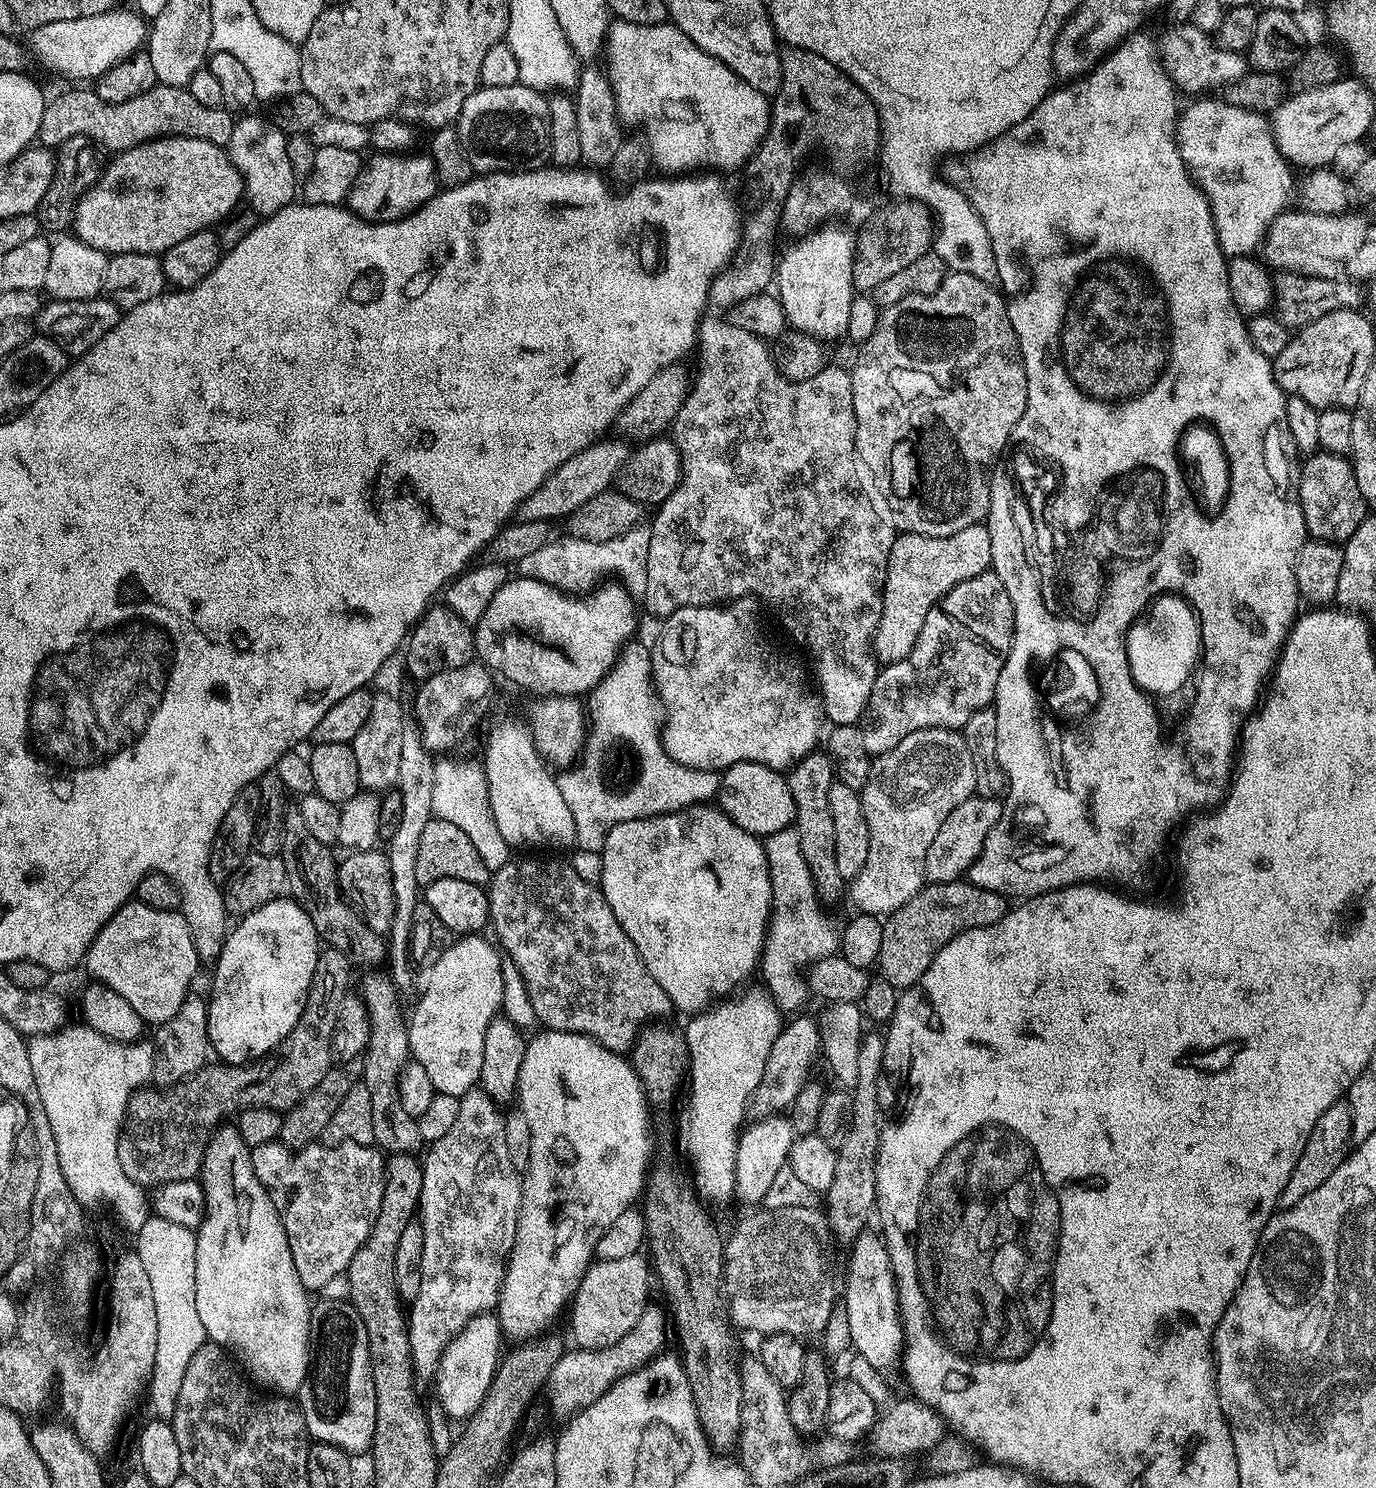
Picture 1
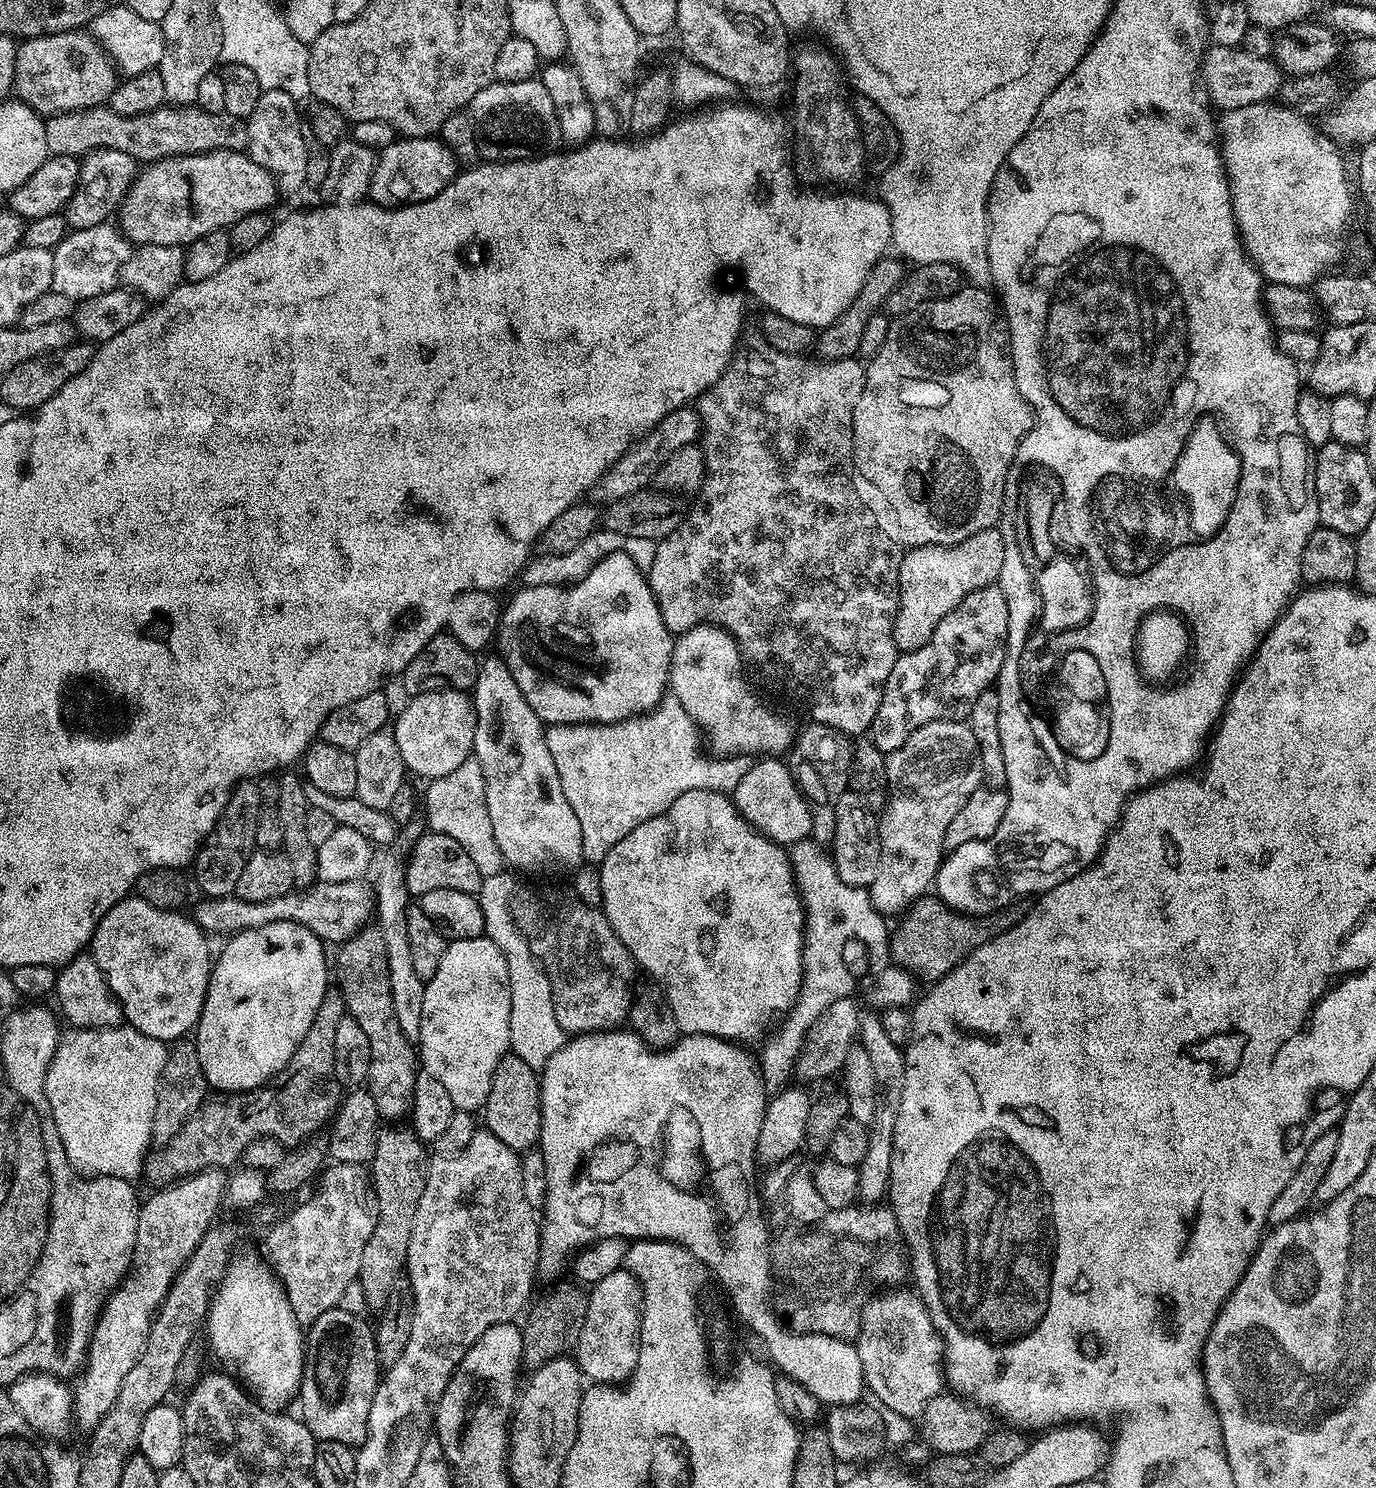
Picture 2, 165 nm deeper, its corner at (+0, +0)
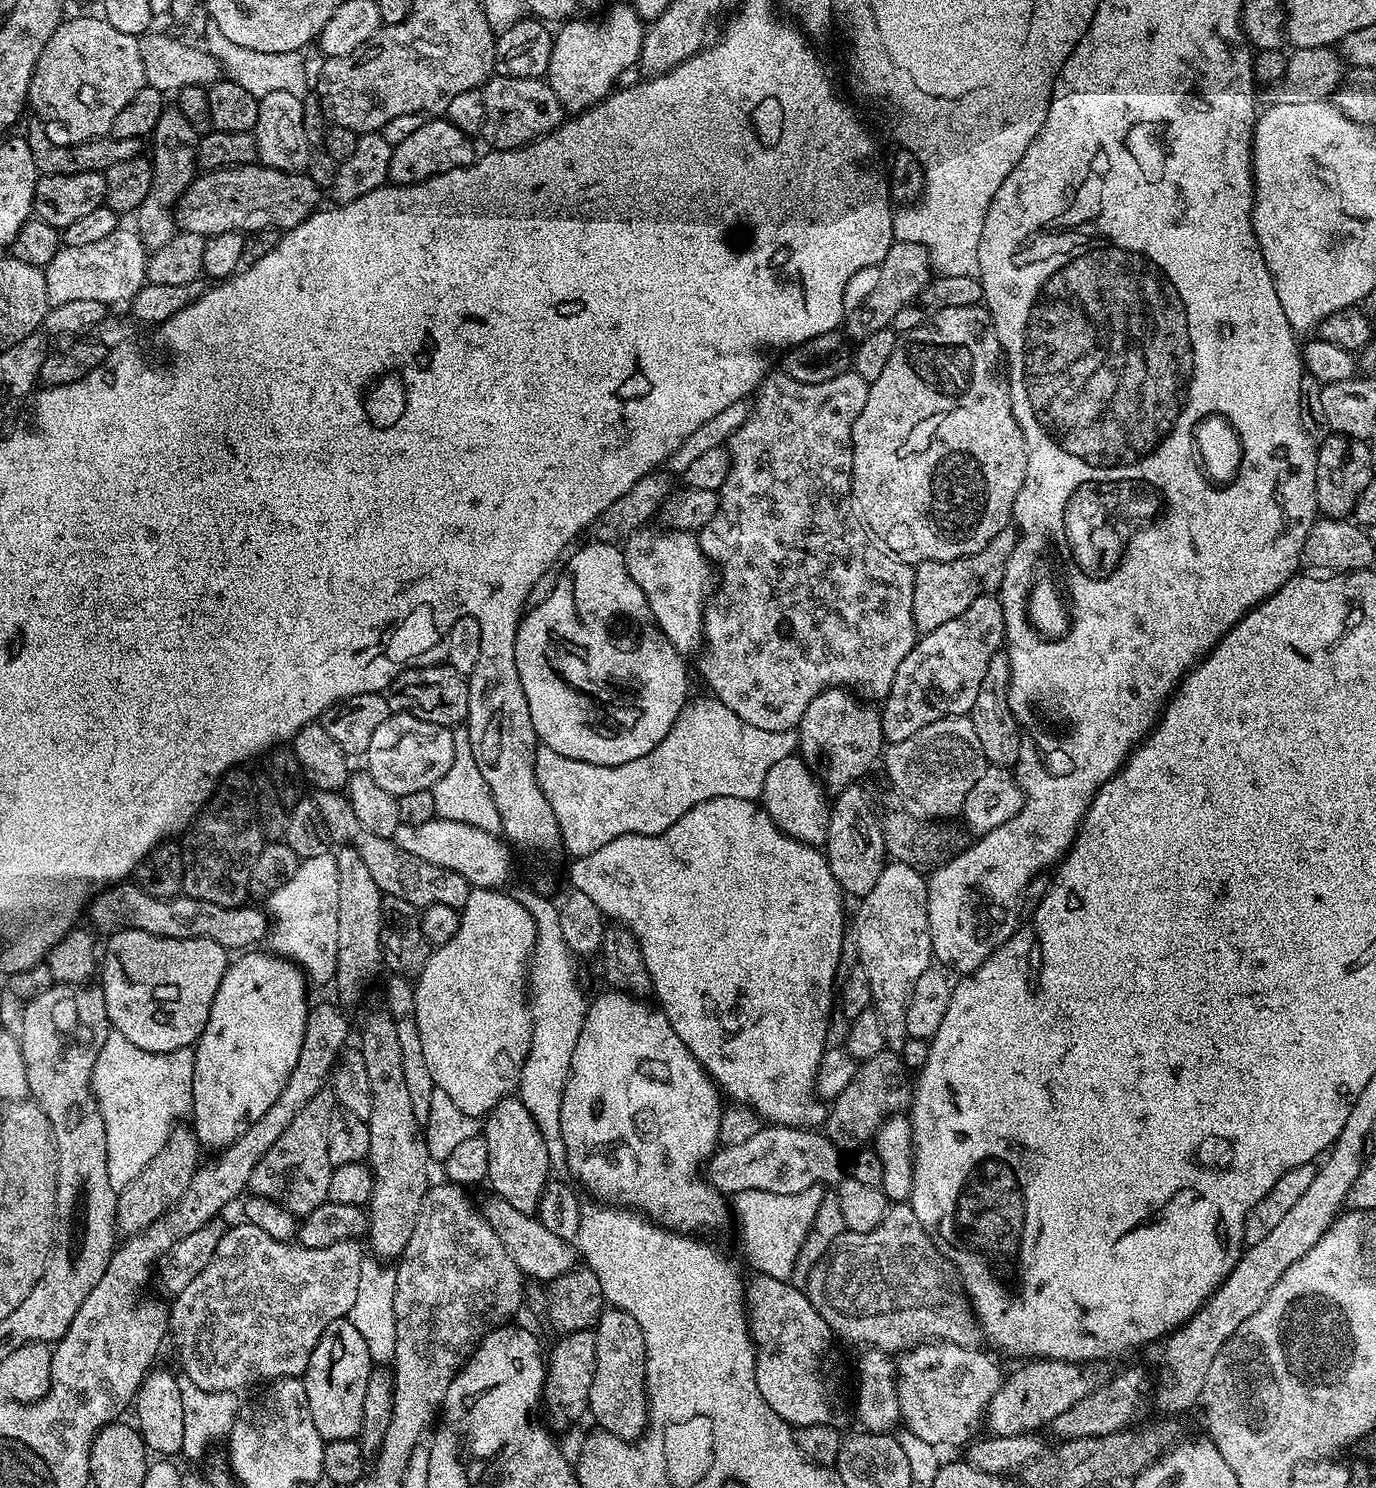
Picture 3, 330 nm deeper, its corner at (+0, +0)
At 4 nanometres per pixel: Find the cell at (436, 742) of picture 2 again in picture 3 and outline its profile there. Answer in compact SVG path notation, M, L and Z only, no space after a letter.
M408 712L389 714L386 722L378 726L370 742L366 753L366 770L378 782L378 786L397 798L402 794L411 794L414 790L431 789L458 758L452 732L451 727L426 722Z

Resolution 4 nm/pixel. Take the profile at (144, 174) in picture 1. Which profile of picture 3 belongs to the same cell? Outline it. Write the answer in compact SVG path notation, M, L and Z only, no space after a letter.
M259 162L237 164L235 168L217 168L197 175L192 184L180 196L174 209L174 219L181 232L193 232L202 237L217 236L227 232L257 232L263 228L287 230L298 226L307 216L321 207L322 189L306 174L283 172L277 168L267 168Z

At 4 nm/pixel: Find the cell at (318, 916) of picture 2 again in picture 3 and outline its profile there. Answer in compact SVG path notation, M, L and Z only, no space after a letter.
M121 882L109 886L95 897L90 904L90 916L104 934L111 934L122 928L137 928L146 930L155 936L166 938L206 938L222 945L222 947L235 950L248 950L260 939L262 941L270 932L270 916L263 907L227 908L214 906L214 902L202 902L193 896L183 894L174 900L159 900L146 894L135 883Z

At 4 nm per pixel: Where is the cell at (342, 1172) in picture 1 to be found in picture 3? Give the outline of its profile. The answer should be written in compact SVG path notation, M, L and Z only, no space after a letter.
M241 1222L235 1226L229 1227L223 1238L218 1242L218 1250L214 1250L214 1258L210 1258L208 1265L186 1286L186 1290L175 1293L173 1304L170 1304L168 1314L168 1327L171 1335L176 1336L176 1344L188 1356L196 1359L196 1368L198 1373L194 1372L191 1377L199 1387L204 1389L216 1389L218 1391L241 1390L251 1382L255 1376L268 1376L267 1378L279 1378L282 1376L303 1377L310 1362L310 1354L314 1346L318 1346L318 1338L322 1338L322 1330L330 1326L330 1322L342 1320L347 1317L350 1306L354 1306L354 1297L358 1295L358 1274L362 1274L362 1262L366 1259L365 1253L360 1253L360 1248L355 1239L346 1239L334 1241L332 1245L326 1245L324 1248L305 1248L297 1242L287 1240L275 1240L266 1234L258 1226Z

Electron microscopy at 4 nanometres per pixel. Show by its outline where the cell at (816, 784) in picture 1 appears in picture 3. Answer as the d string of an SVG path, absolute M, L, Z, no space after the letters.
M843 687L828 688L806 706L806 714L802 714L798 725L798 755L819 775L825 789L832 794L853 787L860 779L863 781L875 764L877 767L886 747L879 711L855 698Z

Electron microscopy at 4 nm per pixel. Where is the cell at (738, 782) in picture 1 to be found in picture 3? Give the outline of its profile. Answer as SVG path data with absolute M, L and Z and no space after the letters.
M798 754L782 758L782 762L770 766L760 795L762 806L785 834L802 844L813 846L824 846L828 843L828 827L832 814L830 800L827 798L829 799L819 775Z

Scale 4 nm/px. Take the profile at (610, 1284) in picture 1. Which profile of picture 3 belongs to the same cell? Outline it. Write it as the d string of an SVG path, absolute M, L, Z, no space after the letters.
M605 1307L600 1314L600 1321L594 1329L598 1354L594 1362L594 1382L590 1382L588 1412L597 1420L603 1431L614 1434L619 1440L635 1441L643 1436L648 1427L648 1391L646 1390L646 1346L638 1322L621 1308Z

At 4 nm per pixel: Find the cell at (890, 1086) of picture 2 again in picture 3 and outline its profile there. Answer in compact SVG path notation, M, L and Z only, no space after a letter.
M897 862L885 863L882 874L878 874L878 882L870 894L859 901L860 909L856 912L856 955L858 962L870 977L870 994L872 1008L880 1015L884 1043L889 1049L899 1050L908 1040L906 1030L906 1006L908 995L914 990L914 982L918 982L918 974L922 974L933 963L932 931L928 921L928 880L920 877L915 867Z

